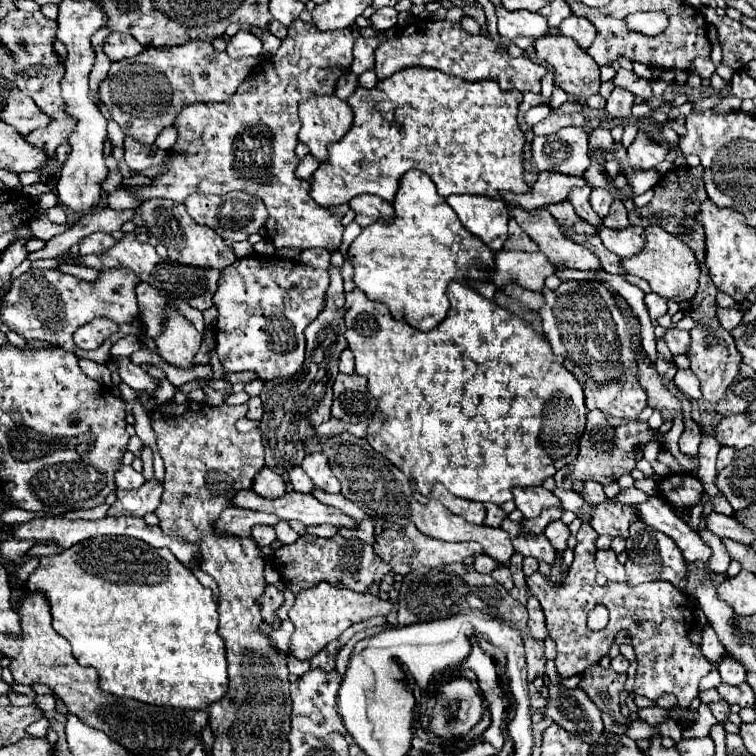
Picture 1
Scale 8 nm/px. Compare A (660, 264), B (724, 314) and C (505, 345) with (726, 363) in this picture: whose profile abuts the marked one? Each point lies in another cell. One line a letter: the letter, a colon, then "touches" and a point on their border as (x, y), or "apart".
A: touches (696, 288)
B: touches (720, 323)
C: apart

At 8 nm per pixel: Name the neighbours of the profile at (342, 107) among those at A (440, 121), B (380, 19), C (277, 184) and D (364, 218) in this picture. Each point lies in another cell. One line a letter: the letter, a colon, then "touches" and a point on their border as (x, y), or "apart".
A: touches (343, 134)
B: apart
C: touches (303, 103)
D: apart

